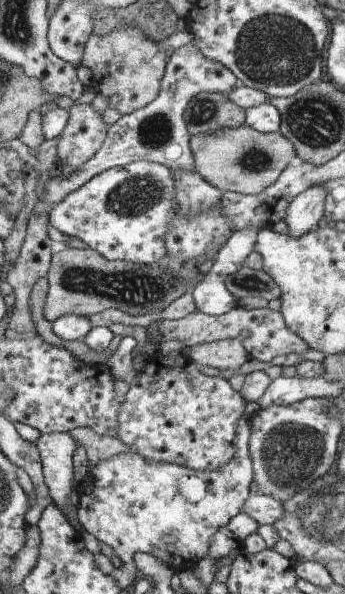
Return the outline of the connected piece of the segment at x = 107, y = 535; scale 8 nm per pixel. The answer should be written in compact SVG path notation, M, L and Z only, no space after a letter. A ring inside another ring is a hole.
M242 414L234 441L236 453L227 465L216 471L199 471L160 461L150 463L132 451L88 465L78 492L77 519L81 530L92 533L114 550L124 565L126 577L134 577L137 554L154 555L176 570L200 563L208 555L210 541L217 530L242 512L252 495L251 433L248 420Z

